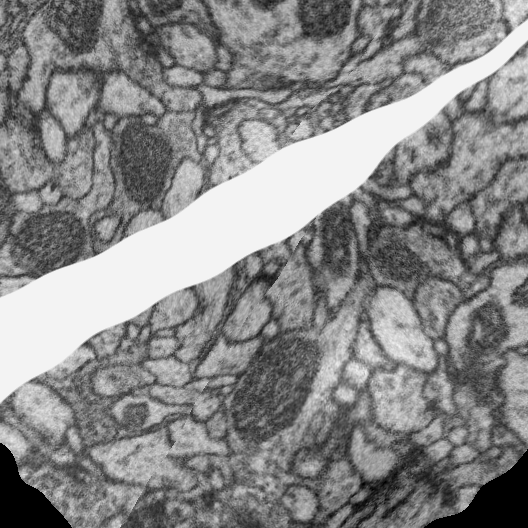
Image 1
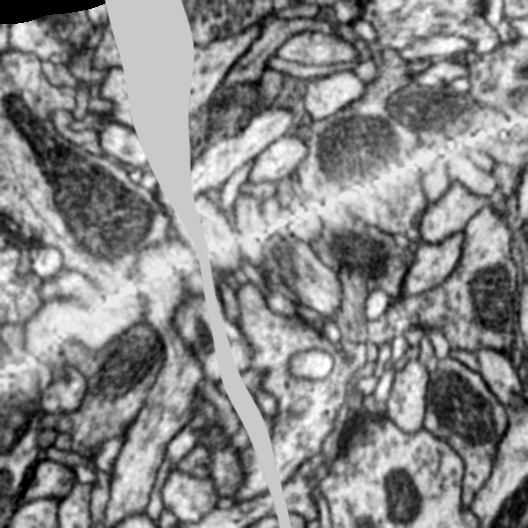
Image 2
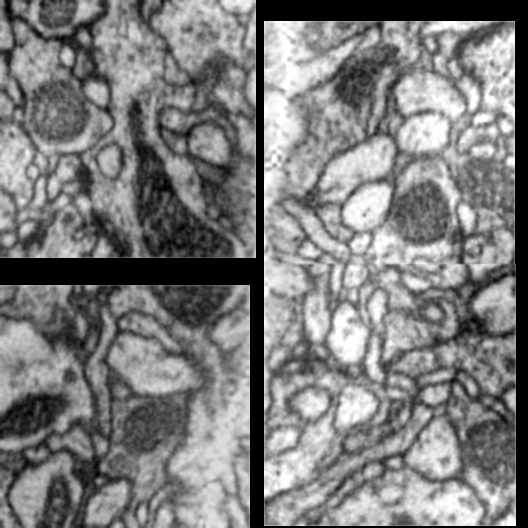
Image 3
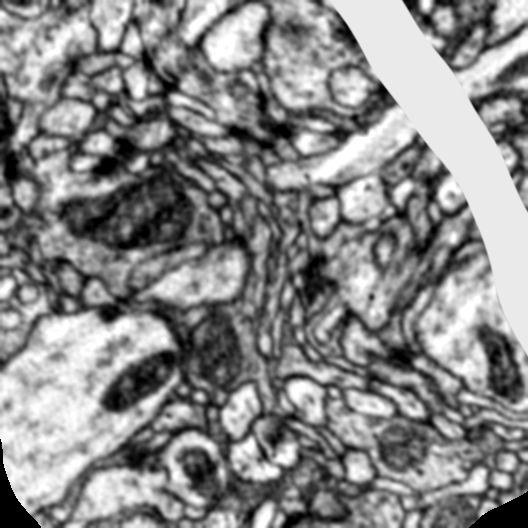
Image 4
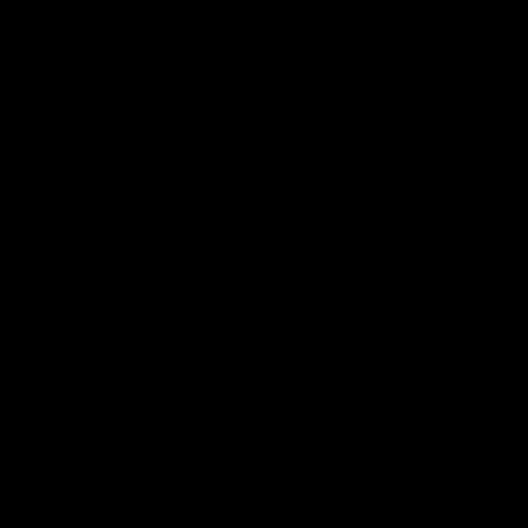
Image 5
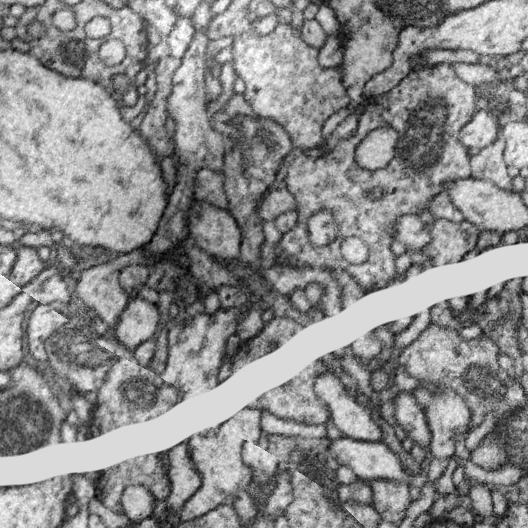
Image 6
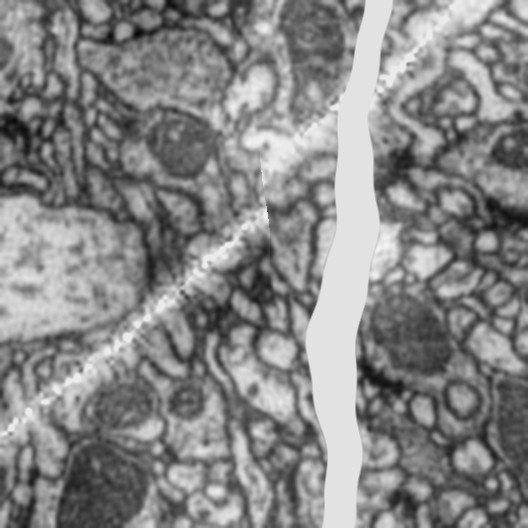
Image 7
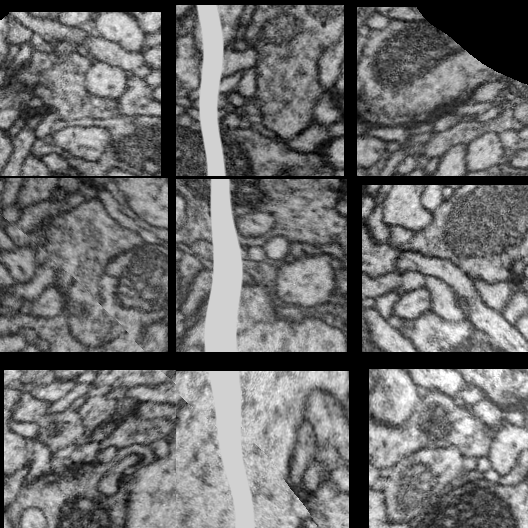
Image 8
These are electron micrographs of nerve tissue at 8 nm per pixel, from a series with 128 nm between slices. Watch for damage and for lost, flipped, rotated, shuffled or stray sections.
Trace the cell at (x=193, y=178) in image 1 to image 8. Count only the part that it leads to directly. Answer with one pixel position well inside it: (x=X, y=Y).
(x=451, y=168)

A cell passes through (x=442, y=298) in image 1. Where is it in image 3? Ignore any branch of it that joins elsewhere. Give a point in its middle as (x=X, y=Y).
(x=103, y=446)

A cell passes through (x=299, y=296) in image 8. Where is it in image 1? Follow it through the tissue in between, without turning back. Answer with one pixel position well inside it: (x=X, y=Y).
(x=396, y=328)

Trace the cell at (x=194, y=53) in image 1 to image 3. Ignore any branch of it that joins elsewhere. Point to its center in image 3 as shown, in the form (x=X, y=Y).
(x=437, y=454)

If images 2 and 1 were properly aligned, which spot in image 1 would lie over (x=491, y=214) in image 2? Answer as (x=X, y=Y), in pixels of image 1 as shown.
(x=19, y=72)

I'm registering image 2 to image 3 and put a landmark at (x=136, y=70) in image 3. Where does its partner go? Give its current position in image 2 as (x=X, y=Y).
(x=15, y=88)

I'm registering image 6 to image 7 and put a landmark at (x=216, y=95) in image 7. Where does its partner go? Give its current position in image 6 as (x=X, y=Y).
(x=323, y=118)

